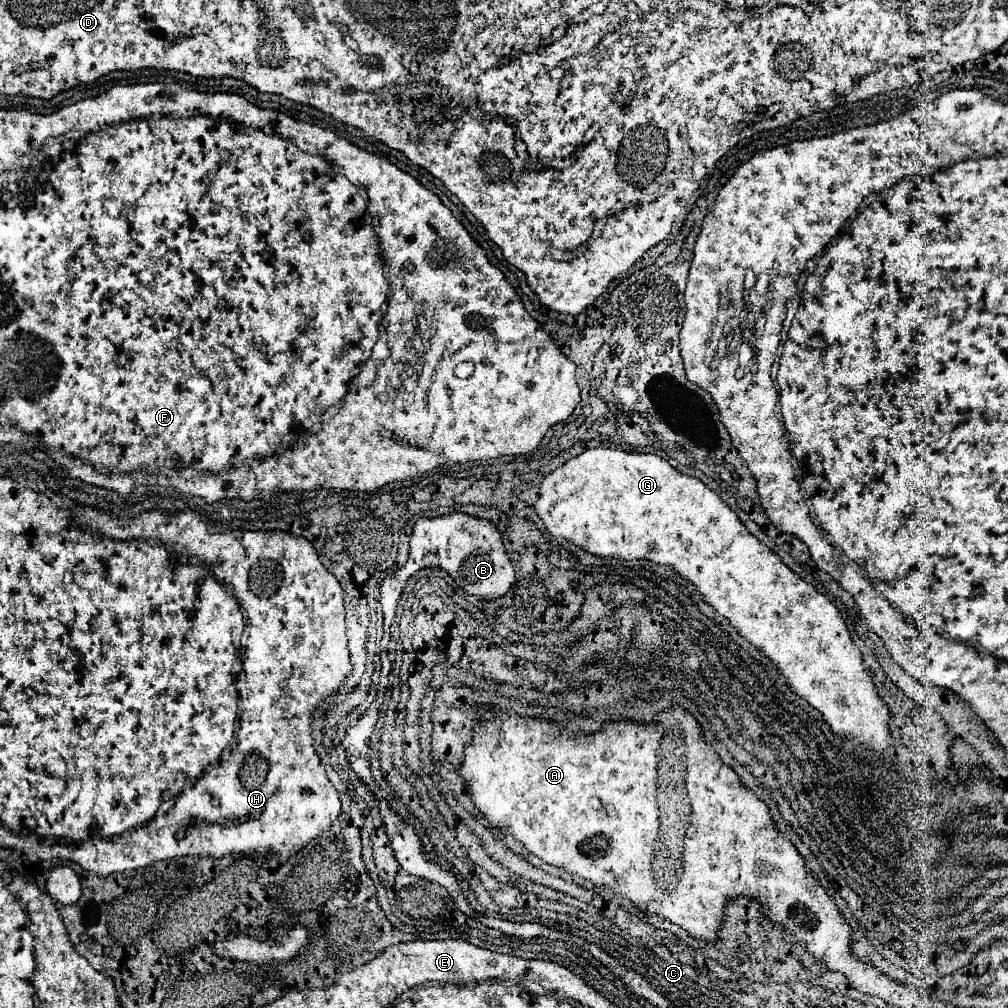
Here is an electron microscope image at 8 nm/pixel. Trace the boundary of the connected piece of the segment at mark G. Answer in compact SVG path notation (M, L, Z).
M597 447L597 449L585 449L579 457L567 461L563 467L559 467L557 471L549 473L541 487L539 487L539 501L533 505L537 515L543 519L545 527L549 529L549 535L553 537L563 537L567 541L573 541L575 545L583 547L585 551L593 553L593 555L599 555L599 557L619 557L619 559L649 559L653 563L663 563L671 569L675 569L679 575L683 575L685 579L689 579L705 597L705 601L709 601L715 611L719 615L723 615L725 619L731 621L731 625L735 629L739 629L739 633L749 639L755 647L759 647L767 657L771 657L771 661L779 667L779 671L783 673L783 677L787 679L789 687L801 695L803 699L807 699L809 705L813 705L821 715L823 719L831 725L831 729L837 733L837 735L847 735L847 737L853 737L861 743L867 743L869 747L873 749L887 749L887 745L893 745L891 737L889 737L889 727L887 727L887 721L889 721L889 709L879 701L877 693L875 693L875 687L871 683L871 677L867 675L867 669L863 667L863 659L861 659L861 653L859 649L853 645L851 637L849 637L849 631L847 631L847 625L845 621L839 617L839 611L837 607L821 593L815 591L815 587L807 581L803 581L801 577L797 577L781 559L777 553L773 553L771 549L767 549L757 537L753 537L747 527L739 521L739 517L731 511L731 507L715 493L711 491L705 483L701 483L697 477L691 477L691 475L685 475L685 473L679 473L677 469L673 469L663 457L659 455L643 455L643 453L631 453L631 451L623 451L623 449L605 449L605 447Z

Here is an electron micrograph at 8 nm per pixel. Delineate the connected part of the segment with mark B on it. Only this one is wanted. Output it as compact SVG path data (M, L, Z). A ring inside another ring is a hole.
M459 511L441 517L421 517L415 521L411 531L407 563L399 571L387 575L380 586L379 602L384 623L393 619L393 609L403 592L405 581L423 567L443 567L467 595L477 595L481 599L503 597L515 581L513 563L503 547L501 531L495 523Z

